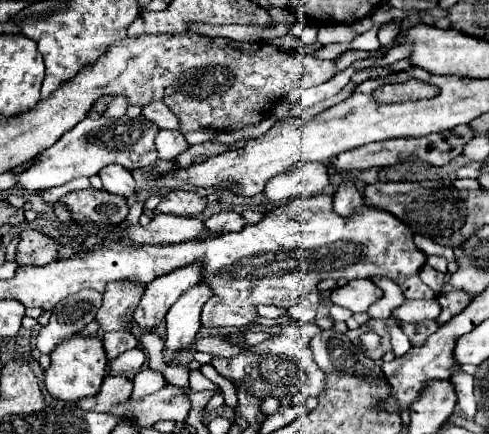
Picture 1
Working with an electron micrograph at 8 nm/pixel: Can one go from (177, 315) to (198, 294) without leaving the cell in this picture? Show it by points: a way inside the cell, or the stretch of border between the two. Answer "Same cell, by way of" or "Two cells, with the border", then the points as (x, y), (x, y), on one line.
Same cell, by way of (187, 306)

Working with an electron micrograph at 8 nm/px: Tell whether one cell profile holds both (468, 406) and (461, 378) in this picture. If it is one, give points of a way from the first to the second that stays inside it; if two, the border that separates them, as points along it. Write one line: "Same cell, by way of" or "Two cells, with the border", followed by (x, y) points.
Same cell, by way of (468, 392)

